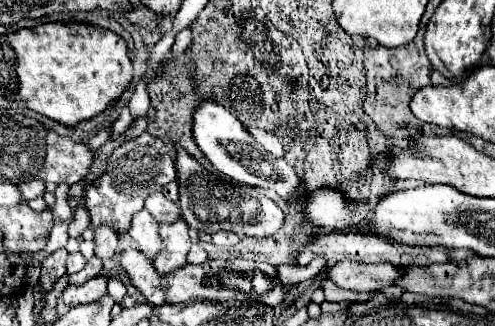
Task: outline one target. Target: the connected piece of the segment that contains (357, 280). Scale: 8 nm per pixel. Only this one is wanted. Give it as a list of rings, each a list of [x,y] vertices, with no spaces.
[[[339,261],[333,267],[327,267],[325,273],[335,285],[343,289],[375,291],[375,289],[389,287],[389,281],[393,281],[393,273],[397,273],[397,265]]]

